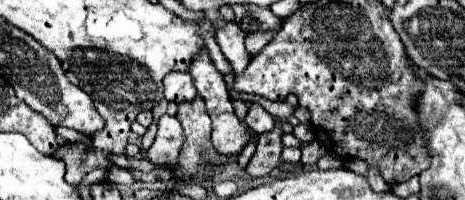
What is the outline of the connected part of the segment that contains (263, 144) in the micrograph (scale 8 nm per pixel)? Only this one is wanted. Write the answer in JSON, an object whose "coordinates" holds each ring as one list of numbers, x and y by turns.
{"coordinates":[[277,119,275,131,259,135,257,151,255,151,255,155,251,157,251,161,247,165,247,171,249,171,251,179,265,177,265,175,269,175,269,171,273,167,279,165,279,155,281,155,281,149,283,149,281,135,283,135,283,131,281,131,281,125,279,125,279,119]]}

